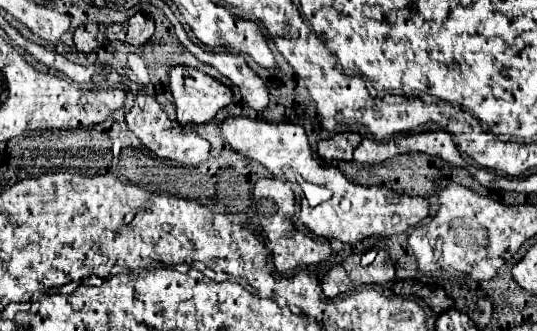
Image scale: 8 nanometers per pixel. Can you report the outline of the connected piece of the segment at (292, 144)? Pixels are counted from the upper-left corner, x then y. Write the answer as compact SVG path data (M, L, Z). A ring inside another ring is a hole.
M231 116L223 120L221 134L235 152L261 162L267 170L271 170L273 176L277 176L283 168L291 168L299 176L303 176L305 182L321 184L333 192L331 200L323 202L321 206L305 206L299 212L299 222L317 236L329 236L345 244L355 244L367 236L401 234L417 226L429 214L429 202L421 196L399 196L385 186L351 184L335 166L329 166L325 162L319 164L305 138L303 126L251 120L247 116Z

